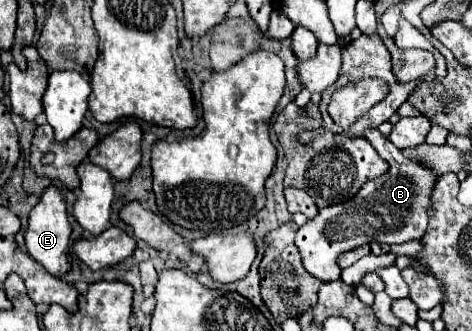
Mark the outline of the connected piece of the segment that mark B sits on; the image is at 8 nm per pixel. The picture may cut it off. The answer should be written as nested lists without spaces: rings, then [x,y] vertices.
[[[367,130],[365,138],[379,152],[379,156],[389,162],[387,174],[365,182],[355,194],[355,198],[319,210],[319,214],[305,226],[301,226],[295,236],[295,244],[301,252],[303,266],[307,268],[307,272],[311,272],[317,278],[323,278],[325,282],[339,278],[341,268],[337,264],[337,258],[343,252],[355,250],[371,242],[393,245],[419,240],[425,236],[429,226],[431,194],[437,176],[417,160],[403,156],[403,150],[391,144],[379,130]]]

